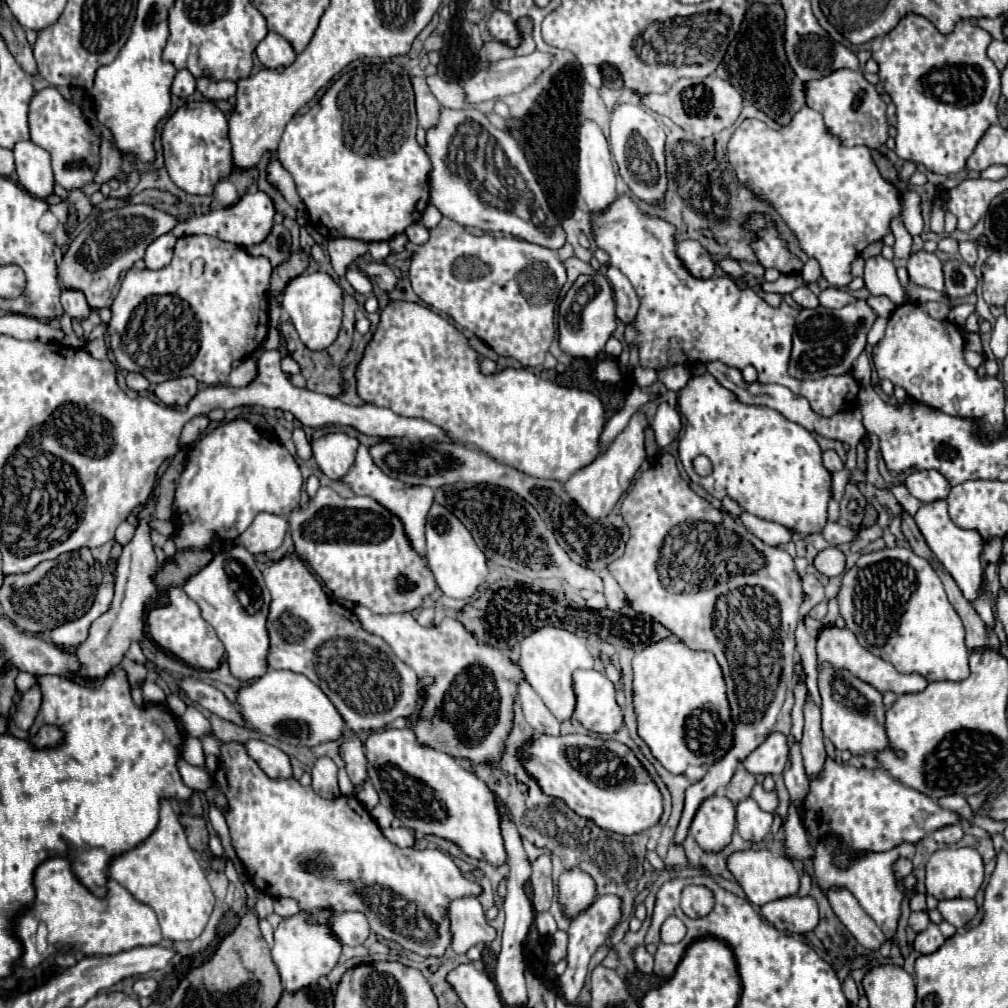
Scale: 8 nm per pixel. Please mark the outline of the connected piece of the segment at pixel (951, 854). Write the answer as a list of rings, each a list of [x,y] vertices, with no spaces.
[[[947,847],[947,849],[937,849],[929,861],[927,861],[927,877],[925,877],[925,887],[927,893],[933,895],[935,899],[955,899],[955,897],[975,897],[983,883],[983,859],[977,849],[973,847]]]

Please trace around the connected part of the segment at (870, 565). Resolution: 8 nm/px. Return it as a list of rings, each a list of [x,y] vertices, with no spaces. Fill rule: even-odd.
[[[881,549],[881,551],[875,551],[875,553],[867,553],[867,555],[861,555],[859,561],[855,563],[853,569],[845,571],[843,575],[843,585],[839,589],[839,611],[841,615],[845,617],[845,625],[857,635],[859,643],[871,651],[873,655],[879,655],[883,657],[885,661],[889,661],[899,673],[919,673],[923,675],[927,681],[963,681],[969,677],[971,669],[969,669],[969,649],[965,647],[965,629],[963,629],[963,621],[959,619],[959,615],[955,613],[953,605],[947,601],[947,595],[945,595],[945,589],[943,589],[943,583],[939,579],[939,575],[933,571],[933,567],[929,565],[927,559],[923,557],[917,557],[911,549]]]

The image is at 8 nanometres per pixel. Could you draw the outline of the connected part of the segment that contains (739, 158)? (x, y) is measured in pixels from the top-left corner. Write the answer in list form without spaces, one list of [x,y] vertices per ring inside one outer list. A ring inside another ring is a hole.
[[[807,105],[793,117],[791,125],[779,131],[769,129],[763,121],[745,119],[733,133],[727,151],[737,177],[749,183],[759,197],[765,197],[775,205],[785,223],[797,235],[803,251],[819,261],[823,277],[833,287],[845,289],[849,285],[853,279],[849,273],[851,261],[869,243],[883,239],[889,231],[889,221],[901,213],[901,195],[879,175],[871,159],[871,151],[867,147],[843,147],[837,137],[827,133],[819,113]]]

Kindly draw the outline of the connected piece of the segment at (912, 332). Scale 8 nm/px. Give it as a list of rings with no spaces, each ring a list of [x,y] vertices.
[[[913,303],[899,305],[889,321],[895,323],[889,323],[883,343],[879,343],[881,377],[891,379],[893,385],[901,385],[911,399],[923,405],[935,407],[947,415],[975,417],[983,421],[987,433],[995,437],[1005,421],[1003,383],[995,377],[979,379],[975,369],[967,365],[963,357],[963,331],[955,323],[933,319]]]

